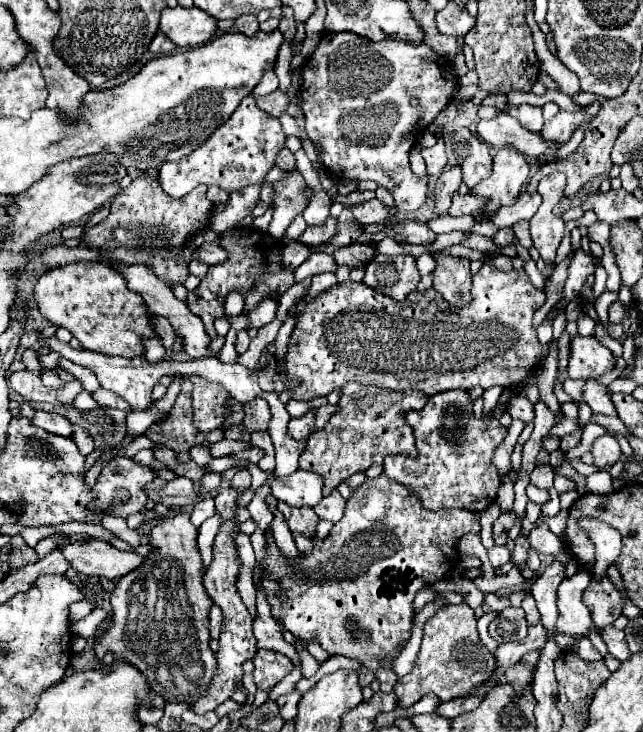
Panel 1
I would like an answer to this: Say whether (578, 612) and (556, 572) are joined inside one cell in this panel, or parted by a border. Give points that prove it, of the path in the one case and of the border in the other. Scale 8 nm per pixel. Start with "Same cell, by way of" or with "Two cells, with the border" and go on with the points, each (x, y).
Two cells, with the border (556, 633), (556, 621), (558, 618), (556, 591), (558, 590), (560, 583), (566, 578)

